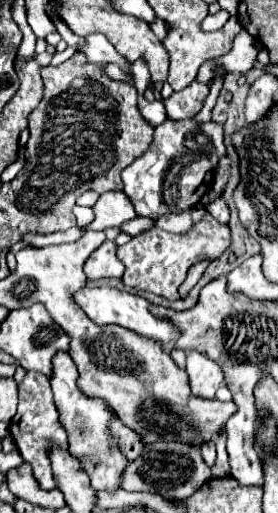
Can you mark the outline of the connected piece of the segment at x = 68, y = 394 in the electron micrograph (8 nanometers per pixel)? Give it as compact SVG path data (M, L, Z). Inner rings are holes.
M57 352L53 358L53 376L51 376L51 388L55 394L55 406L59 406L61 414L61 424L69 432L69 442L71 442L71 454L79 456L83 460L83 468L87 476L91 478L91 486L95 490L105 490L105 492L115 492L119 490L119 482L123 478L123 470L127 466L127 460L121 456L117 450L115 438L109 434L109 418L111 410L103 400L89 398L85 396L79 386L77 386L77 366L69 358L67 352Z

